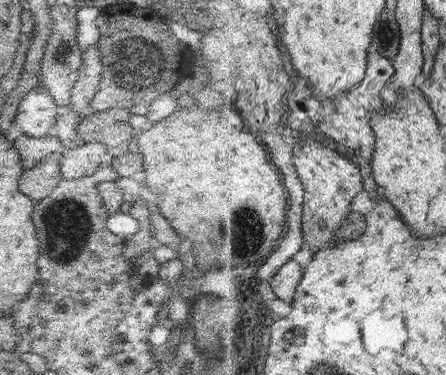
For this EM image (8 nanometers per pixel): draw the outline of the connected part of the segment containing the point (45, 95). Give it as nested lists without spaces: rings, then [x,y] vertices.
[[[43,86],[34,87],[19,102],[14,122],[26,135],[44,137],[53,133],[56,108],[54,97]]]

